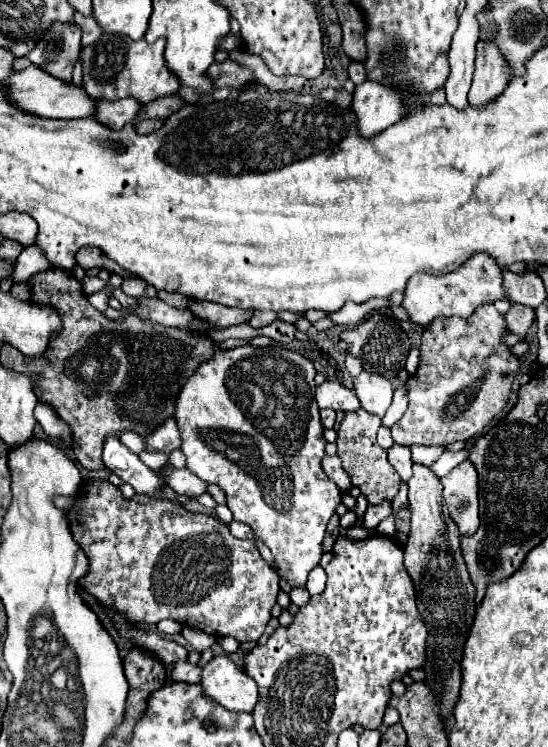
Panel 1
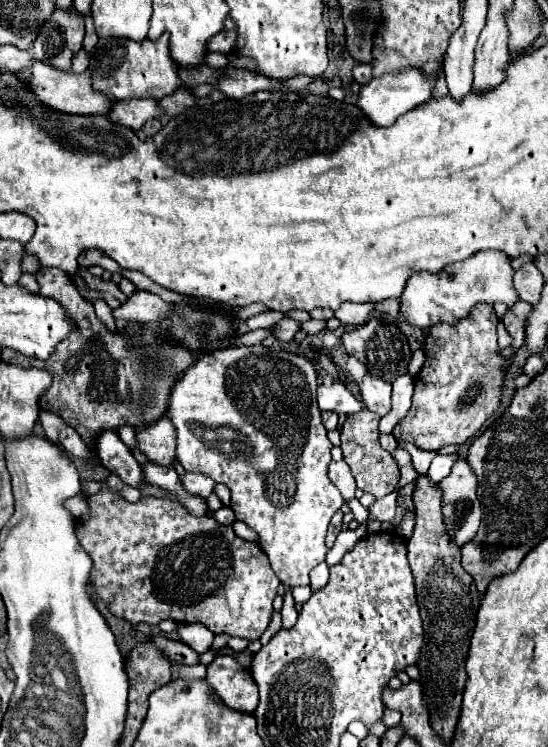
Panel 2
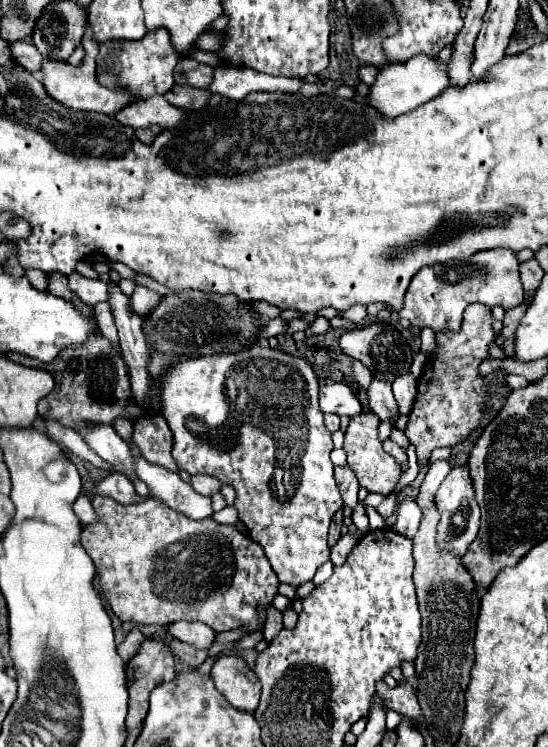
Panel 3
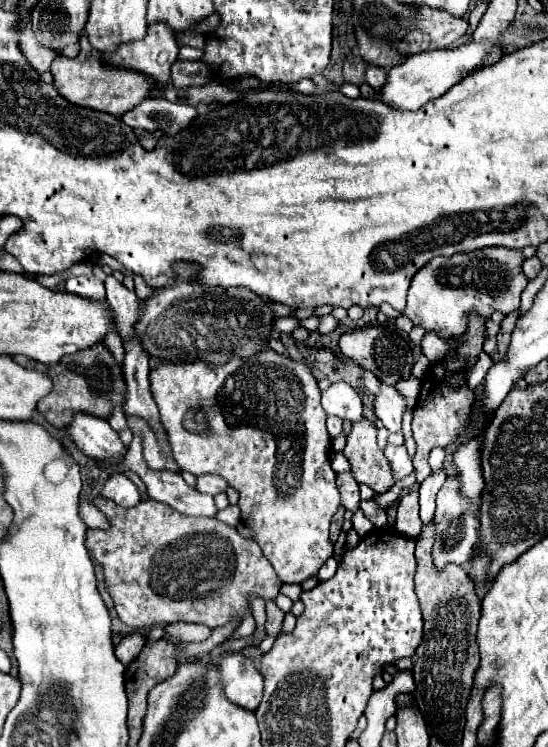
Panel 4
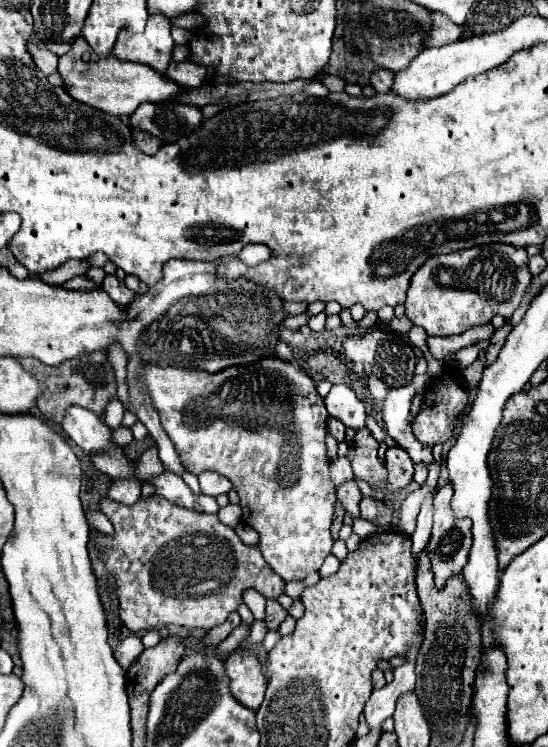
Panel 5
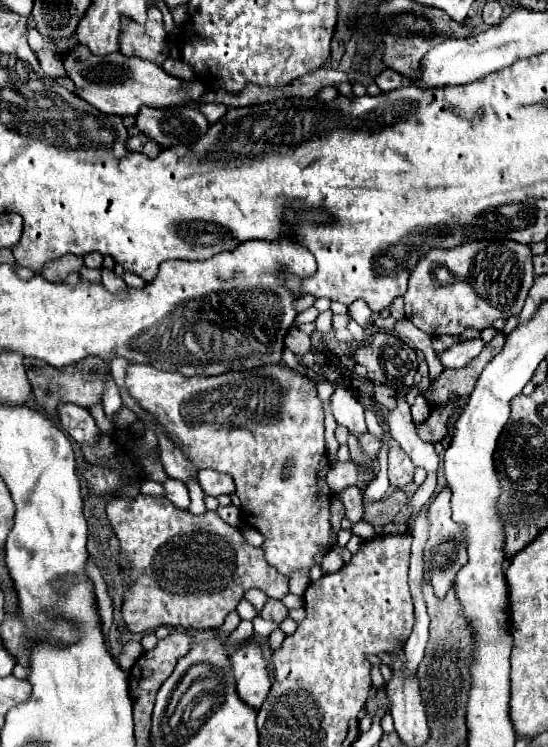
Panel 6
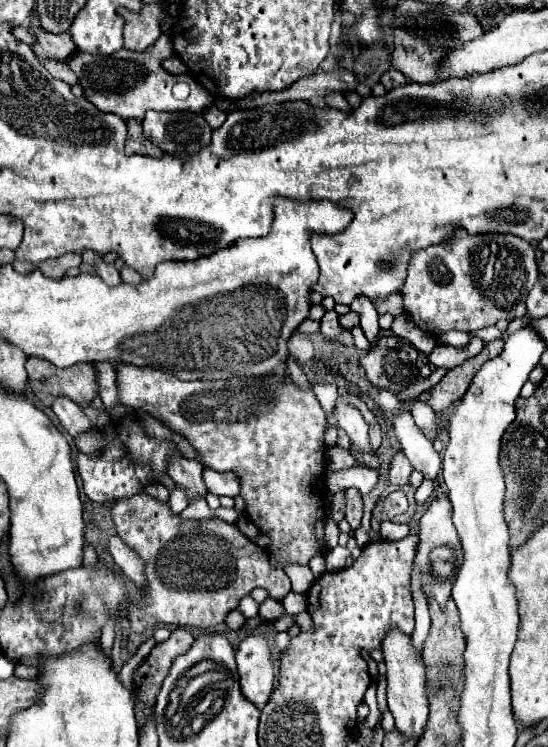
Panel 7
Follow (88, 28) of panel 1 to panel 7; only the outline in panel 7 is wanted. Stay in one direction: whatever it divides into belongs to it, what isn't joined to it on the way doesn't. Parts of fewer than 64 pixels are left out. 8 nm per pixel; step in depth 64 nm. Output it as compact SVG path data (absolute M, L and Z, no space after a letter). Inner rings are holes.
M162 34L160 40L156 42L156 48L152 48L152 52L146 52L146 54L128 52L122 48L110 56L94 56L94 54L76 50L68 58L66 64L70 66L72 72L76 72L86 100L90 100L100 112L116 114L122 120L128 120L128 118L142 120L146 110L160 110L160 112L178 112L180 110L180 112L202 114L214 102L214 98L192 76L188 74L174 76L174 74L164 72L162 60L172 56L172 52L174 48L172 48L170 36ZM178 82L186 82L190 86L190 96L186 100L178 100L172 94L172 88Z

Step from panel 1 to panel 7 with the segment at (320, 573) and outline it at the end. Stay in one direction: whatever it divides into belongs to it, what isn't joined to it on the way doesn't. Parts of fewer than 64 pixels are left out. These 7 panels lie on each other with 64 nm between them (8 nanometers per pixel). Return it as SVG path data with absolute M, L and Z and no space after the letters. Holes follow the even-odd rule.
M336 546L332 550L326 552L326 570L328 572L336 572L336 570L342 570L344 564L346 564L346 558L350 556L348 548L342 548L342 546Z

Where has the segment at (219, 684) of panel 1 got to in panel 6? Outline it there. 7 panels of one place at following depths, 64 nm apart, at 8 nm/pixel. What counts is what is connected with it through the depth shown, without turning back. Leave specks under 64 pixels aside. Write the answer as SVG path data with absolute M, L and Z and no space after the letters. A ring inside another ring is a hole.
M256 642L242 644L232 656L232 672L236 678L236 692L242 702L252 706L254 710L260 708L260 704L268 696L268 688L272 684L268 662L262 656L262 650Z

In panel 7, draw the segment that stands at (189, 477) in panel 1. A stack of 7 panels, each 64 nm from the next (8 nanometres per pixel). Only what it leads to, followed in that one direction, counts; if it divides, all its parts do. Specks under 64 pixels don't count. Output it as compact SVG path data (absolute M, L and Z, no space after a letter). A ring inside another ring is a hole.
M204 468L204 484L206 484L206 490L210 494L216 494L216 496L238 496L240 492L240 482L238 482L238 476L234 476L232 472L214 472L210 468Z

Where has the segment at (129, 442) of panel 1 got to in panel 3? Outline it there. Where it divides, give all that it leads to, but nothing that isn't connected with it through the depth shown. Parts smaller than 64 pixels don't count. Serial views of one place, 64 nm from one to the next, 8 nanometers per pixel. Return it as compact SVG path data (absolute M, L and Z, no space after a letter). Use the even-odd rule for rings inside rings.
M118 418L112 426L114 426L114 430L116 430L124 440L128 440L128 438L132 436L132 430L134 430L134 428L132 428L132 422L128 422L126 418Z

